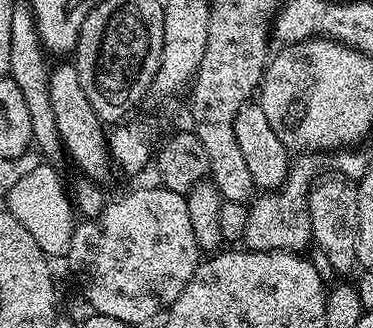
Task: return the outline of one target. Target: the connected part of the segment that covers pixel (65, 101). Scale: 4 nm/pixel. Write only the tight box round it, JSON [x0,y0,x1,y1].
[49,60,111,180]

